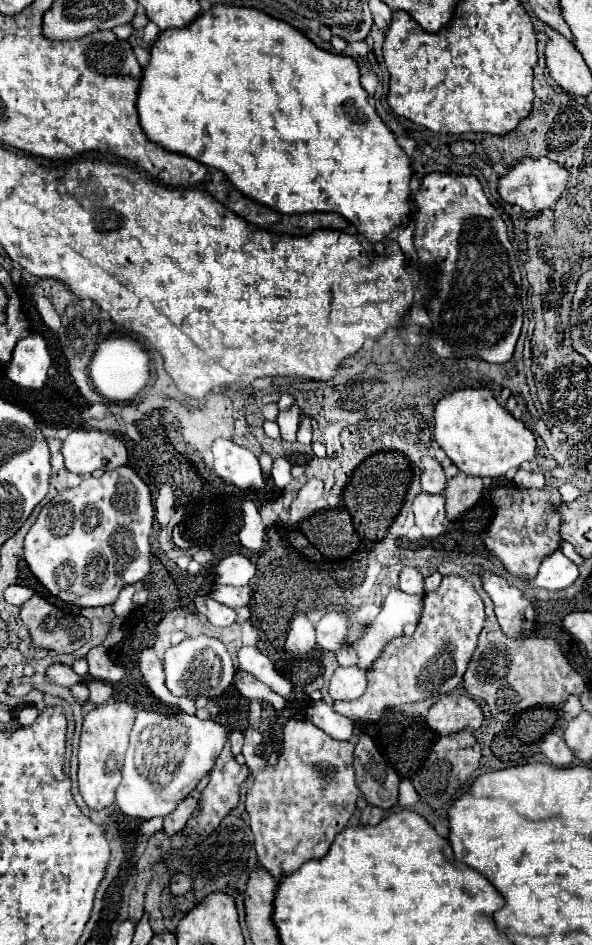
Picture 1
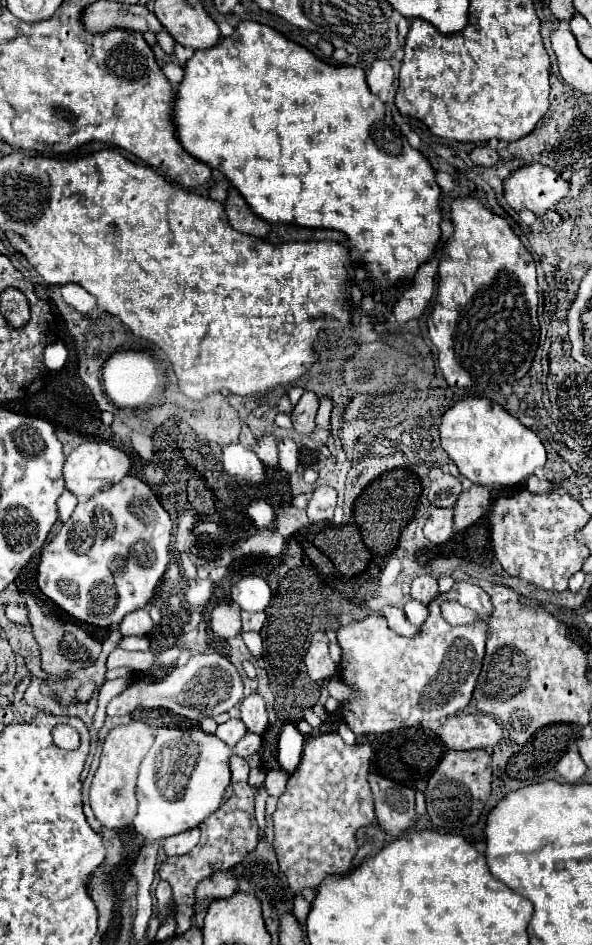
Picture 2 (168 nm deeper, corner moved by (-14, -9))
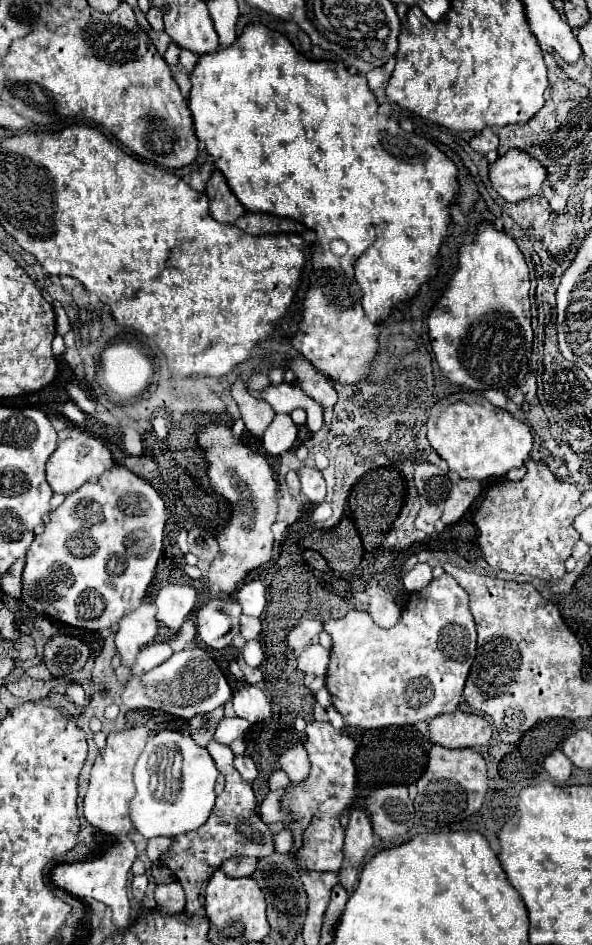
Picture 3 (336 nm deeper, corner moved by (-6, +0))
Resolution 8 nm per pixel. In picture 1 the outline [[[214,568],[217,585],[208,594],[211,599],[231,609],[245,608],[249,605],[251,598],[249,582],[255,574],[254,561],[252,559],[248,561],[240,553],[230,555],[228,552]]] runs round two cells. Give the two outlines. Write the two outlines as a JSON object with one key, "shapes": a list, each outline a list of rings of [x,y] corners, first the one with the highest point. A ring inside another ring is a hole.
{"shapes":[[[[230,552],[221,558],[215,568],[215,581],[217,585],[232,585],[241,587],[249,584],[250,579],[255,574],[255,564],[252,559],[248,561],[244,555],[240,553],[234,553],[230,555]]],[[[249,584],[241,587],[232,585],[216,585],[213,591],[208,594],[211,599],[227,605],[231,609],[245,608],[249,605],[251,598],[251,587]]]]}

